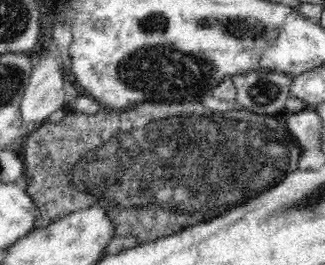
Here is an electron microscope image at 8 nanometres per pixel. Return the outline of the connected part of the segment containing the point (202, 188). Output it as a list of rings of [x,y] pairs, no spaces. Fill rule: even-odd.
[[[191,100],[191,102],[186,103],[142,102],[129,109],[100,108],[95,114],[68,111],[59,124],[44,123],[35,132],[30,132],[22,145],[25,147],[23,162],[24,176],[27,181],[26,194],[35,201],[35,207],[39,209],[39,215],[36,218],[37,227],[47,226],[49,223],[71,214],[71,212],[78,212],[91,208],[91,206],[99,206],[103,208],[103,211],[107,213],[107,217],[114,224],[114,234],[117,237],[134,236],[138,238],[137,242],[140,242],[140,244],[150,243],[164,236],[178,233],[185,228],[185,224],[195,225],[201,223],[203,218],[222,216],[233,208],[261,196],[264,191],[279,184],[285,176],[298,170],[298,162],[303,152],[297,145],[297,141],[291,137],[289,130],[285,128],[285,122],[281,126],[272,115],[260,115],[247,111],[245,108],[213,113],[201,103],[201,100]],[[137,206],[139,206],[139,210],[147,208],[147,216],[137,214]]]

